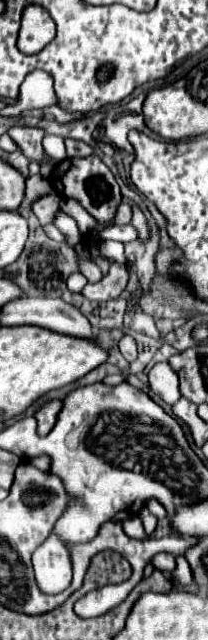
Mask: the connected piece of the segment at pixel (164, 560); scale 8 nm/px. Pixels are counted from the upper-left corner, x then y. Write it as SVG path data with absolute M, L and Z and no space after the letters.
M162 552L162 554L156 554L156 556L152 558L152 564L154 564L154 568L158 568L158 570L172 572L174 566L176 566L176 558L174 558L174 554Z

